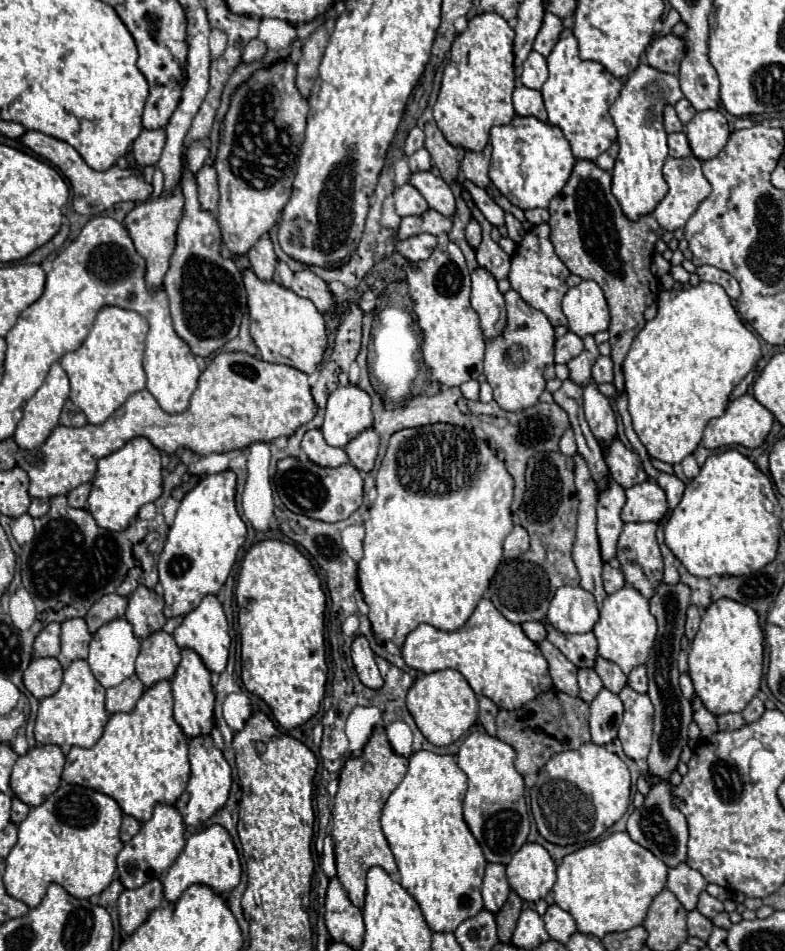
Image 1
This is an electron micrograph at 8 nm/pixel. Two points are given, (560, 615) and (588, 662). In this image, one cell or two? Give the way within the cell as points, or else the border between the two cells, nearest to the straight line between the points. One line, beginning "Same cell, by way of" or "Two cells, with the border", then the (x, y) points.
Two cells, with the border (546, 617), (547, 621), (552, 626), (554, 626), (556, 630), (559, 630), (560, 632), (570, 634), (583, 634), (584, 632), (593, 631)

